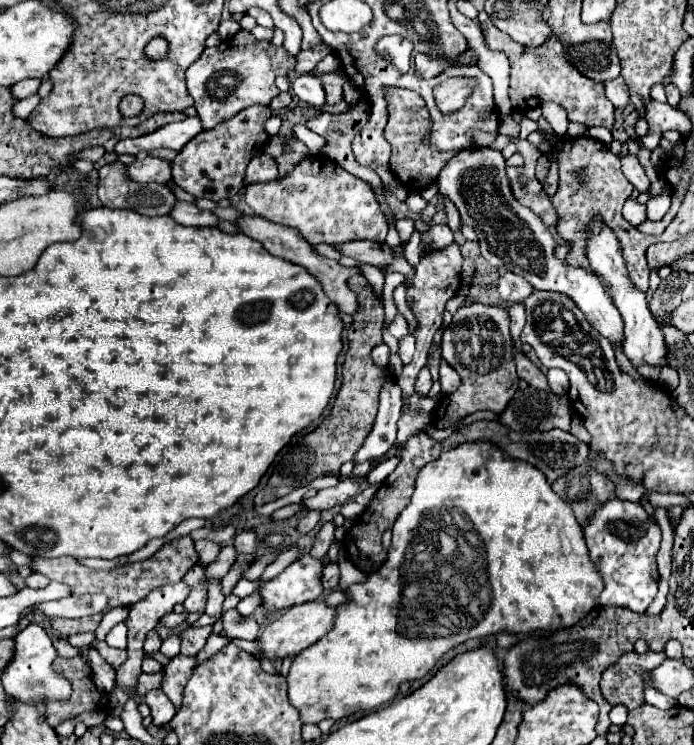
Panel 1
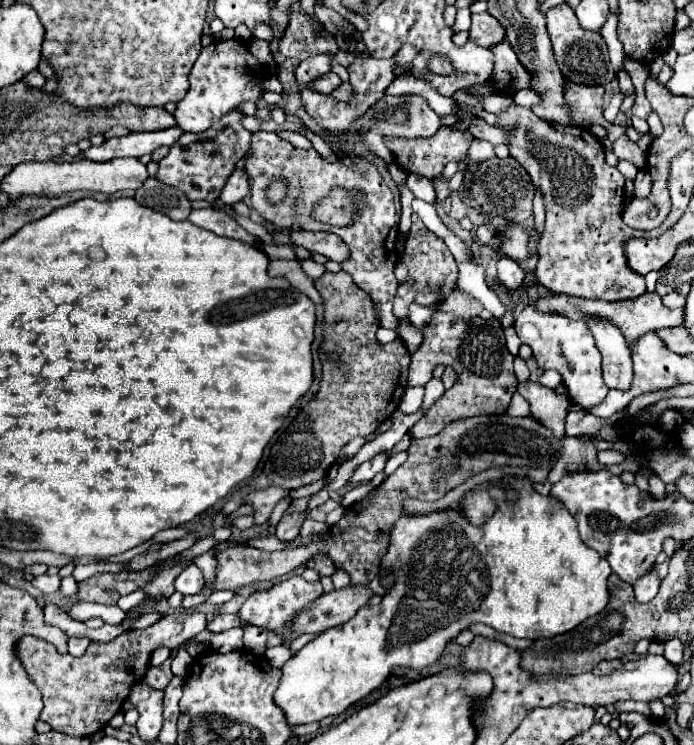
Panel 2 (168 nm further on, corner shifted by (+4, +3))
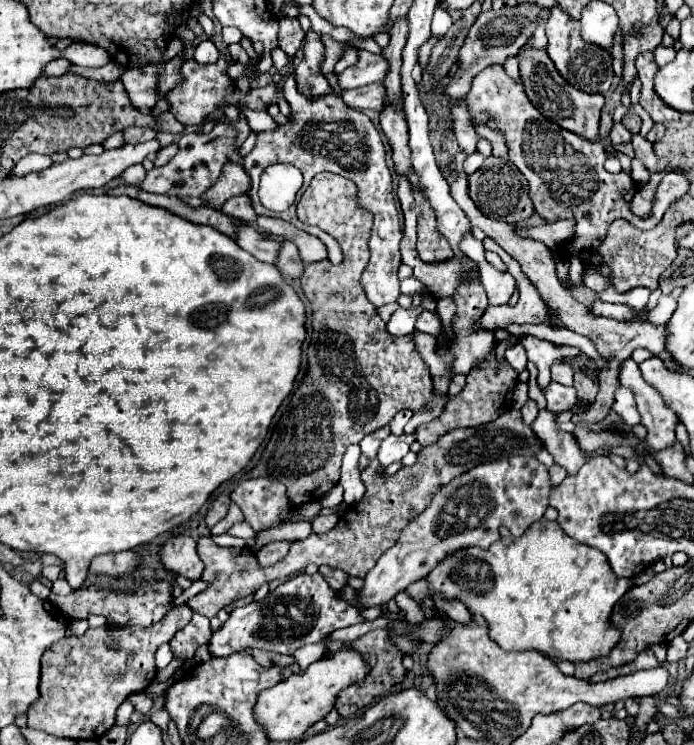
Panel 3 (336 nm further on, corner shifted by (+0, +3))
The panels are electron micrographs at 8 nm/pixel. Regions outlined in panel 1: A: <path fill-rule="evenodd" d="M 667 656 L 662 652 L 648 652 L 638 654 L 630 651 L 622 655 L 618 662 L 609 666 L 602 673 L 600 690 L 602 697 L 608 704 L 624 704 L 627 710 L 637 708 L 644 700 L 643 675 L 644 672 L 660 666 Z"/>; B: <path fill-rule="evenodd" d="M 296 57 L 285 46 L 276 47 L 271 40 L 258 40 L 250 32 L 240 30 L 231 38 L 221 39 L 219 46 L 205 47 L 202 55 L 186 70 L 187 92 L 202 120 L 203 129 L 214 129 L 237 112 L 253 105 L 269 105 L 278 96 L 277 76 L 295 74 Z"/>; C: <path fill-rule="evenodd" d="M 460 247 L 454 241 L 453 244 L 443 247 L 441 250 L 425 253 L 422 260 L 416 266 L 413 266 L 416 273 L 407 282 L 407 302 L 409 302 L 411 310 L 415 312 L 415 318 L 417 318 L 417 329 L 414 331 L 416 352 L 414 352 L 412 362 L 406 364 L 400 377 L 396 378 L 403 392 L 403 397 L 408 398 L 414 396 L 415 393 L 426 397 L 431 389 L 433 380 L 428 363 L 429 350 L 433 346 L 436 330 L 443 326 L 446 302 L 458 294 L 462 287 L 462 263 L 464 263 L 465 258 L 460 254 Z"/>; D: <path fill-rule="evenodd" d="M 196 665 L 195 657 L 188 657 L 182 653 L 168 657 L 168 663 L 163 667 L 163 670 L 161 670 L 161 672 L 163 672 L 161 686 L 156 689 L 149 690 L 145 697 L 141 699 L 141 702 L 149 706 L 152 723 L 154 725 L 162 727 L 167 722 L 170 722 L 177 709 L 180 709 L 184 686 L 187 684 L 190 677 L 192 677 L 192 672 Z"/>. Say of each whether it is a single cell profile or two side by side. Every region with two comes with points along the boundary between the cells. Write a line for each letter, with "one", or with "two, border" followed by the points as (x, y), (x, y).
A: one
B: one
C: two, border (427, 362), (417, 373), (414, 385), (415, 392)
D: two, border (160, 687), (168, 698), (176, 709)

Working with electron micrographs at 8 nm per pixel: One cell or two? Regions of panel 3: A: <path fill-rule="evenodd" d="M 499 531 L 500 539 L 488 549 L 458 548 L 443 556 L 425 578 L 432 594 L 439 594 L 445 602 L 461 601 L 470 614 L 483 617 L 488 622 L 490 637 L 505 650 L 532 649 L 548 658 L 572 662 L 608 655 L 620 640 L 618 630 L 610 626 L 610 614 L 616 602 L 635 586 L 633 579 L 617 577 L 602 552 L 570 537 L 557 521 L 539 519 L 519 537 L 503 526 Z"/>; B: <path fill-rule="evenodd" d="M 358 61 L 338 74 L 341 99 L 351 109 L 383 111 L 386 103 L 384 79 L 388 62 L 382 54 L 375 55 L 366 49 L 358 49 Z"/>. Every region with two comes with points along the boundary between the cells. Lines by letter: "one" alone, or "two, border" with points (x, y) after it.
A: one
B: two, border (382, 84), (371, 82), (343, 90)

